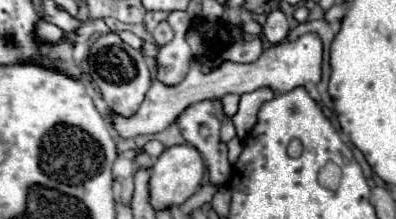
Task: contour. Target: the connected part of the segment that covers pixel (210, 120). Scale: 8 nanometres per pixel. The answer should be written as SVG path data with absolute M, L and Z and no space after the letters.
M203 100L187 106L179 118L177 126L187 144L197 148L209 170L209 184L225 186L231 178L231 164L227 158L227 146L219 142L221 122L215 114L213 102Z

